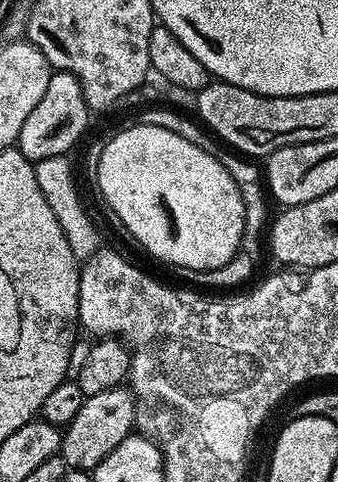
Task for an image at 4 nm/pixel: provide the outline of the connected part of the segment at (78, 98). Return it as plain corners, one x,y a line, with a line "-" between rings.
53,72
50,83
46,83
46,95
42,95
34,111
30,111
26,123
22,123
18,142
20,154
33,163
71,154
71,149
88,129
88,116
90,110
76,76
72,73

